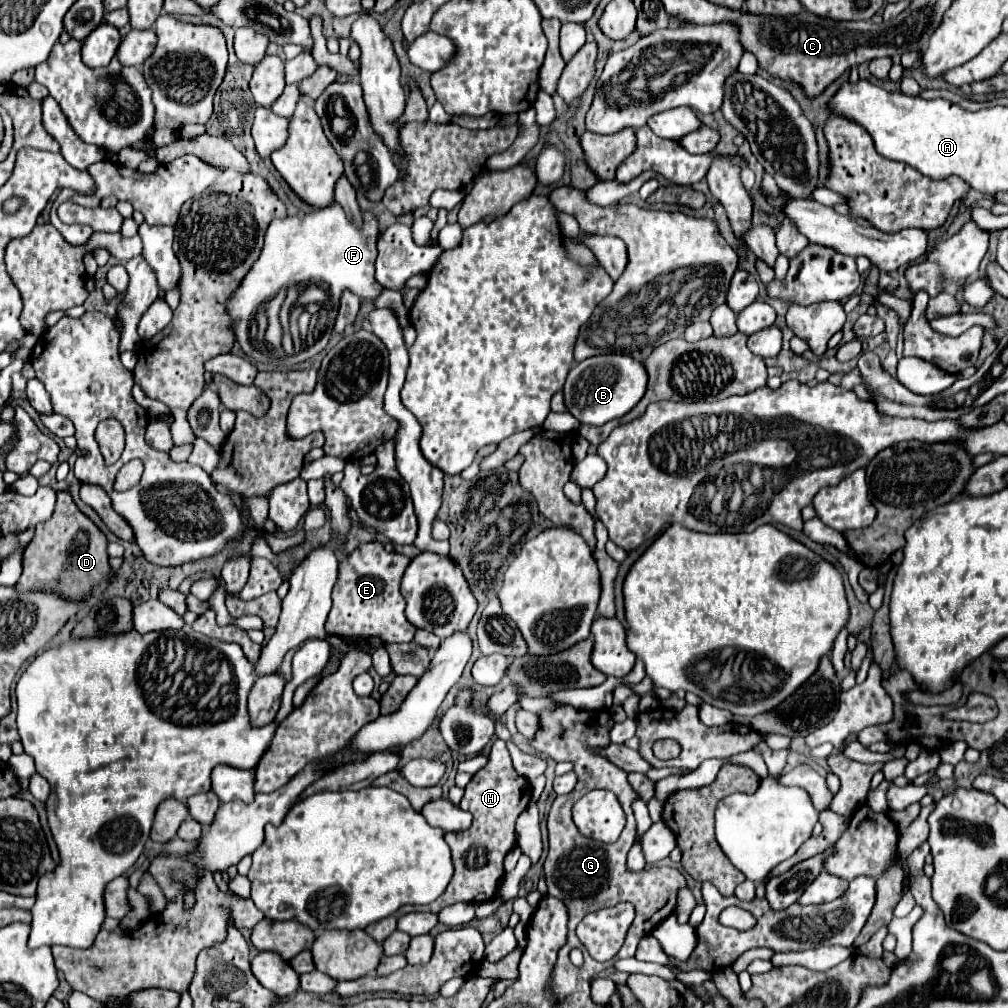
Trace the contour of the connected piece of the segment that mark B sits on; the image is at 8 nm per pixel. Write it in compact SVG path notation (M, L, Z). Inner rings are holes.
M603 354L587 358L575 364L563 386L563 398L567 412L571 412L581 424L603 426L613 418L625 416L645 394L647 372L643 362L623 354Z

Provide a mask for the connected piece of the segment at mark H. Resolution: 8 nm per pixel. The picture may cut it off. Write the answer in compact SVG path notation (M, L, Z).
M495 740L489 752L489 762L471 778L465 786L465 796L461 808L473 814L473 824L461 832L447 832L445 842L453 854L453 878L447 890L427 906L415 906L421 912L439 914L445 906L455 902L483 902L491 900L497 890L497 882L503 874L503 858L515 846L515 820L527 808L531 798L531 788L525 778L521 778L513 766L503 740Z

